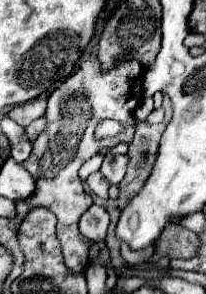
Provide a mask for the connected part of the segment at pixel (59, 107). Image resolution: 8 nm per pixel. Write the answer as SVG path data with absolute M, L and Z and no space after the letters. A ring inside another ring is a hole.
M88 56L88 60L80 64L78 72L70 76L66 82L62 82L50 94L48 110L46 110L48 124L44 132L34 140L34 150L30 158L22 164L34 176L36 192L30 196L28 204L16 204L16 210L22 212L22 218L26 216L26 210L32 206L46 206L48 210L56 214L58 218L56 236L62 244L62 252L72 252L72 254L64 254L66 266L72 272L84 272L88 268L88 242L78 232L78 220L92 206L92 196L82 188L78 170L86 160L100 154L100 150L114 148L118 142L132 140L134 136L132 114L138 102L130 102L130 98L140 100L140 96L142 96L142 66L138 60L120 62L114 70L110 70L108 74L102 74L98 58ZM104 118L126 122L124 132L116 138L94 140L92 136L94 128Z

